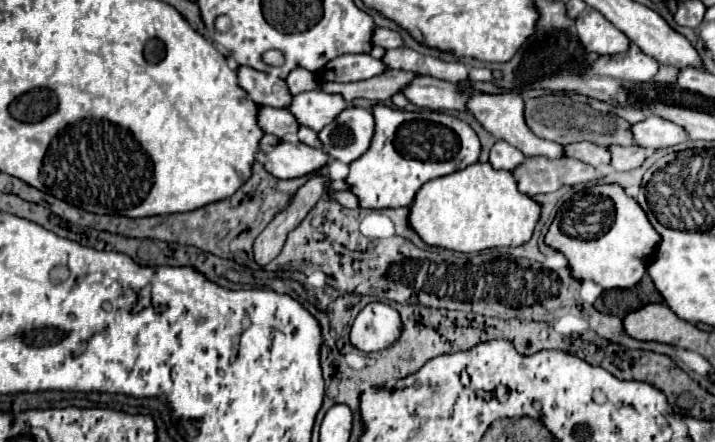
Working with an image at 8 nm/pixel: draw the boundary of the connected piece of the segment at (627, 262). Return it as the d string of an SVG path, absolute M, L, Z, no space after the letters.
M596 184L572 194L556 212L544 242L562 252L576 280L592 280L604 290L630 288L646 272L646 258L660 242L644 210L620 184Z

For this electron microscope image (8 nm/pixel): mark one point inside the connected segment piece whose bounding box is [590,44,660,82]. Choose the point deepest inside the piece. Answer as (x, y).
(634, 66)

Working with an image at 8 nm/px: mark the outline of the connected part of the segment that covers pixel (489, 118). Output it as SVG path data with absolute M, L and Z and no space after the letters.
M474 92L474 96L470 96L470 104L466 104L466 110L496 140L506 140L508 144L516 146L524 156L548 156L548 158L564 156L564 150L560 144L542 140L528 130L526 122L524 122L524 100L520 96L486 96L486 92Z

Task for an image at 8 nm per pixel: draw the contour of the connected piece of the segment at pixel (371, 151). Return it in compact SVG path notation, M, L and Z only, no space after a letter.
M374 106L372 114L376 126L370 148L350 164L350 174L346 178L346 184L358 198L360 208L410 206L418 188L428 180L452 174L478 162L478 136L460 118L432 110L406 112L386 106Z

